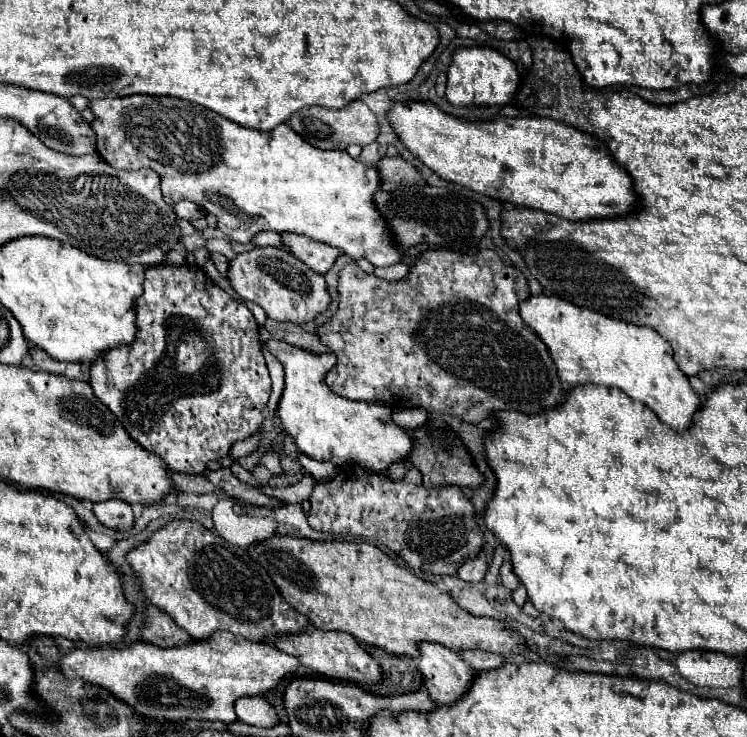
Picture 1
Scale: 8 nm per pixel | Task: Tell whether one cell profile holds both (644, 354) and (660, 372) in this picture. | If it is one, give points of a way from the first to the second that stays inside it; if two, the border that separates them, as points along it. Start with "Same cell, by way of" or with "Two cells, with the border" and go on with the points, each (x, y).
Same cell, by way of (647, 365)

